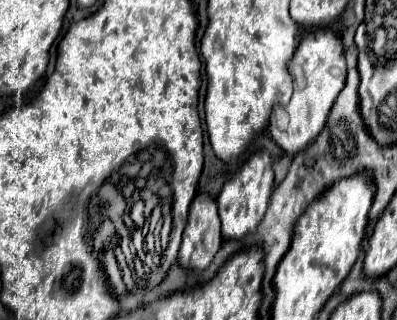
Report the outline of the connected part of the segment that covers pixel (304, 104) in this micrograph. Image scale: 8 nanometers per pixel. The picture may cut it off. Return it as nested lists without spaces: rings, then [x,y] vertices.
[[[323,28],[307,34],[299,42],[287,68],[293,78],[293,98],[283,110],[273,108],[269,118],[269,132],[273,142],[281,150],[285,150],[287,154],[297,154],[303,150],[305,140],[315,140],[317,134],[323,130],[329,110],[335,104],[337,94],[345,86],[347,70],[345,70],[345,54],[339,36],[331,28]]]

